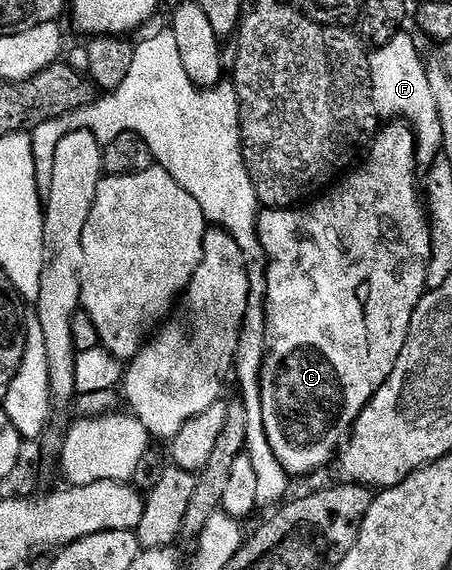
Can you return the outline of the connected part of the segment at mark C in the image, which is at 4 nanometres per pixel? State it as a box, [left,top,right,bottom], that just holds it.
[256,122,432,477]

